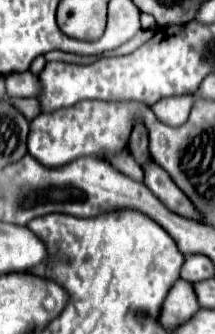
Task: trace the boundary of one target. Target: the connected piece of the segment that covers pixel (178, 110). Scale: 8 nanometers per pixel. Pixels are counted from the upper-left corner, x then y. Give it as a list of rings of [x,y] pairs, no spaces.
[[[194,94],[170,96],[170,98],[162,98],[160,102],[152,104],[152,110],[164,124],[180,126],[188,118],[188,110],[192,108],[192,102],[194,102]]]

